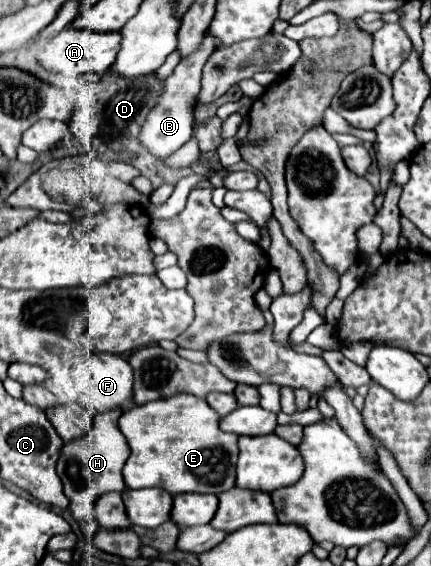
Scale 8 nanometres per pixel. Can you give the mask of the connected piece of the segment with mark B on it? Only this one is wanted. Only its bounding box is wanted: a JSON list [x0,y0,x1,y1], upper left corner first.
[140,30,220,160]

